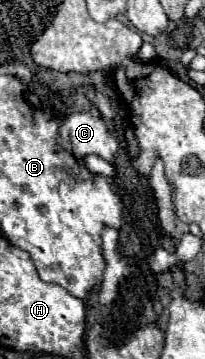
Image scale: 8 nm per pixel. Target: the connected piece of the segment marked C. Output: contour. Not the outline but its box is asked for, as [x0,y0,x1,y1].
[59,106,119,164]

